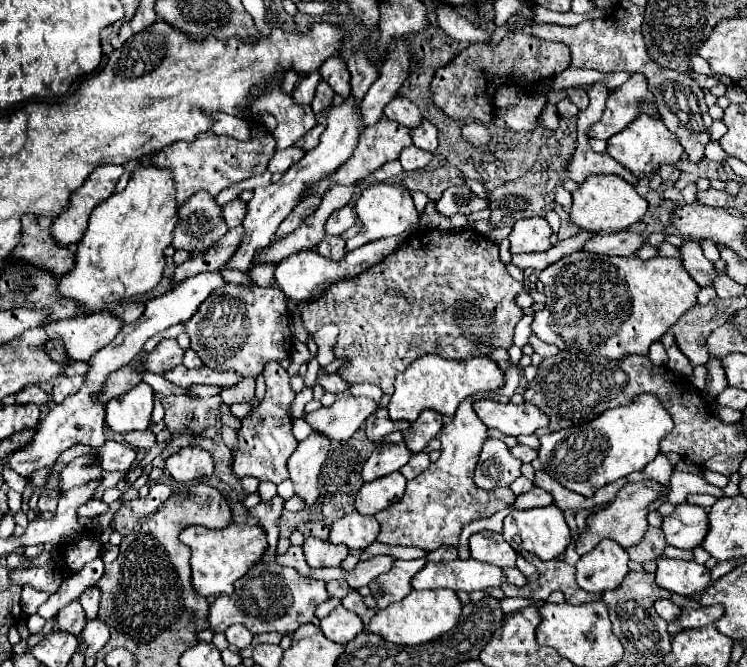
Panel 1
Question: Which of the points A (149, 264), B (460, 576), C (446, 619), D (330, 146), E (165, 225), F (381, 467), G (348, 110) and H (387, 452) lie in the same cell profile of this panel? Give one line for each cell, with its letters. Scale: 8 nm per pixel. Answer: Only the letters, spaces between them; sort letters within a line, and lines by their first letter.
A E
B
C
D G
F H

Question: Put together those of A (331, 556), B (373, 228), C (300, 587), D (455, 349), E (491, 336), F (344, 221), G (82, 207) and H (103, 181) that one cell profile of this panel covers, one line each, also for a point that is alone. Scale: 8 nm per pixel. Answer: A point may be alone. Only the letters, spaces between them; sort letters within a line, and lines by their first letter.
A
B
C
D E
F
G H

